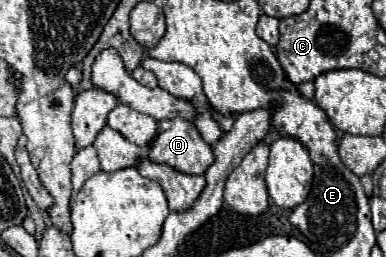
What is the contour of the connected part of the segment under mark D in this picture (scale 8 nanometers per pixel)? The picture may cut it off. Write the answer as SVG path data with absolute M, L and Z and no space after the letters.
M178 117L160 121L148 159L164 163L180 173L204 175L214 163L214 153L212 147L200 137L194 123Z

